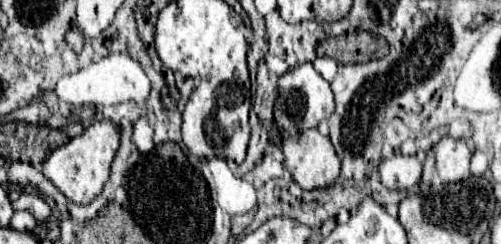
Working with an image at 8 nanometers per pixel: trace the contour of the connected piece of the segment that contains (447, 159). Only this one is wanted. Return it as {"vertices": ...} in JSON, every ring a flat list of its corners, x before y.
{"vertices":[[443,137,435,147,435,169,441,181,455,183,469,177,471,151,463,139]]}

